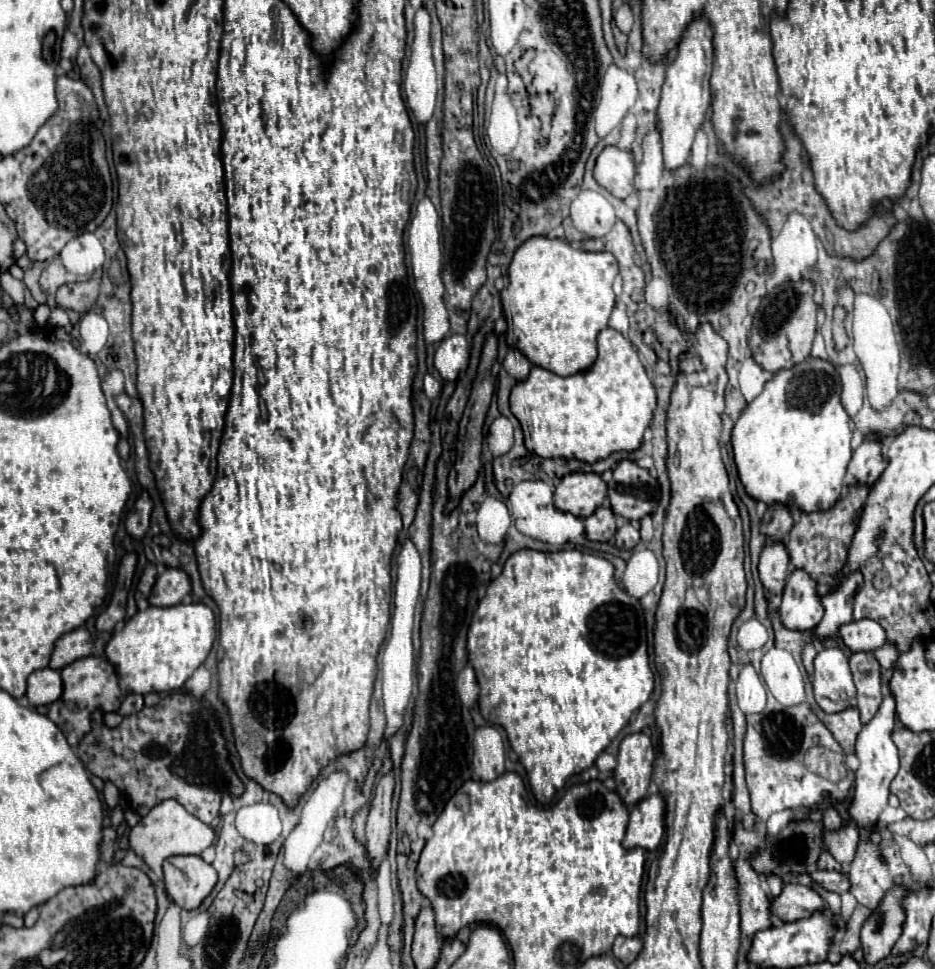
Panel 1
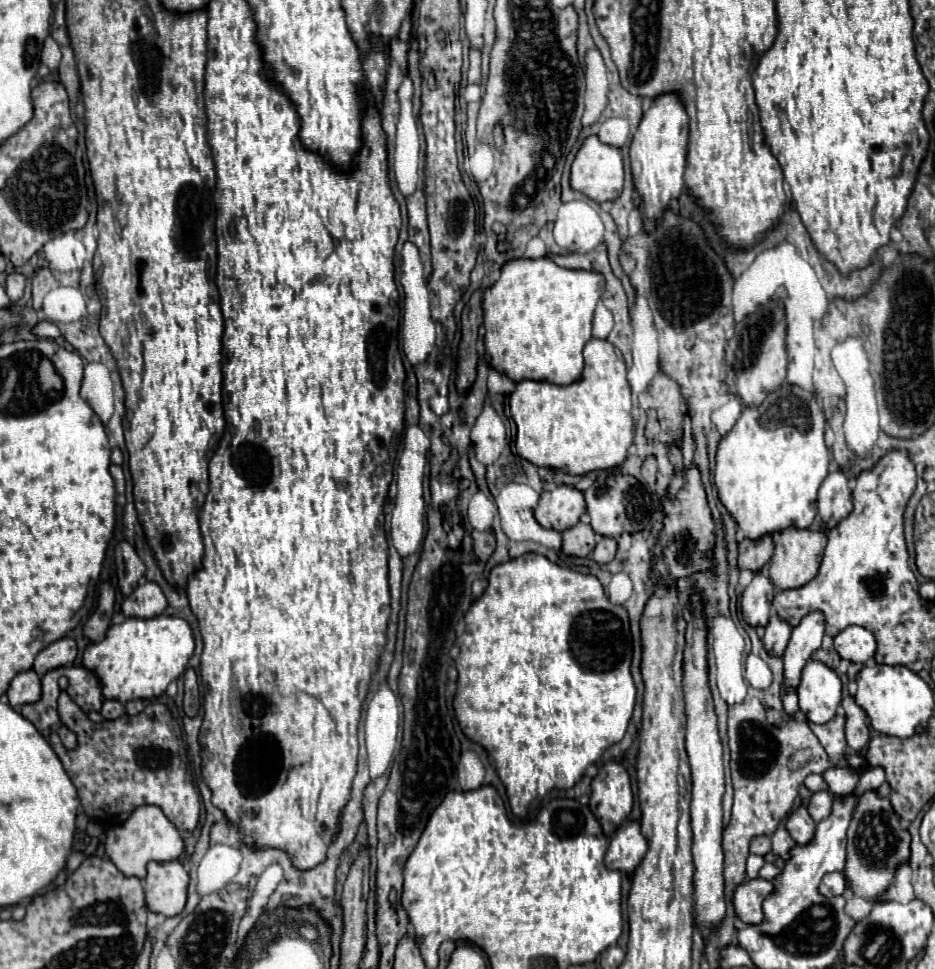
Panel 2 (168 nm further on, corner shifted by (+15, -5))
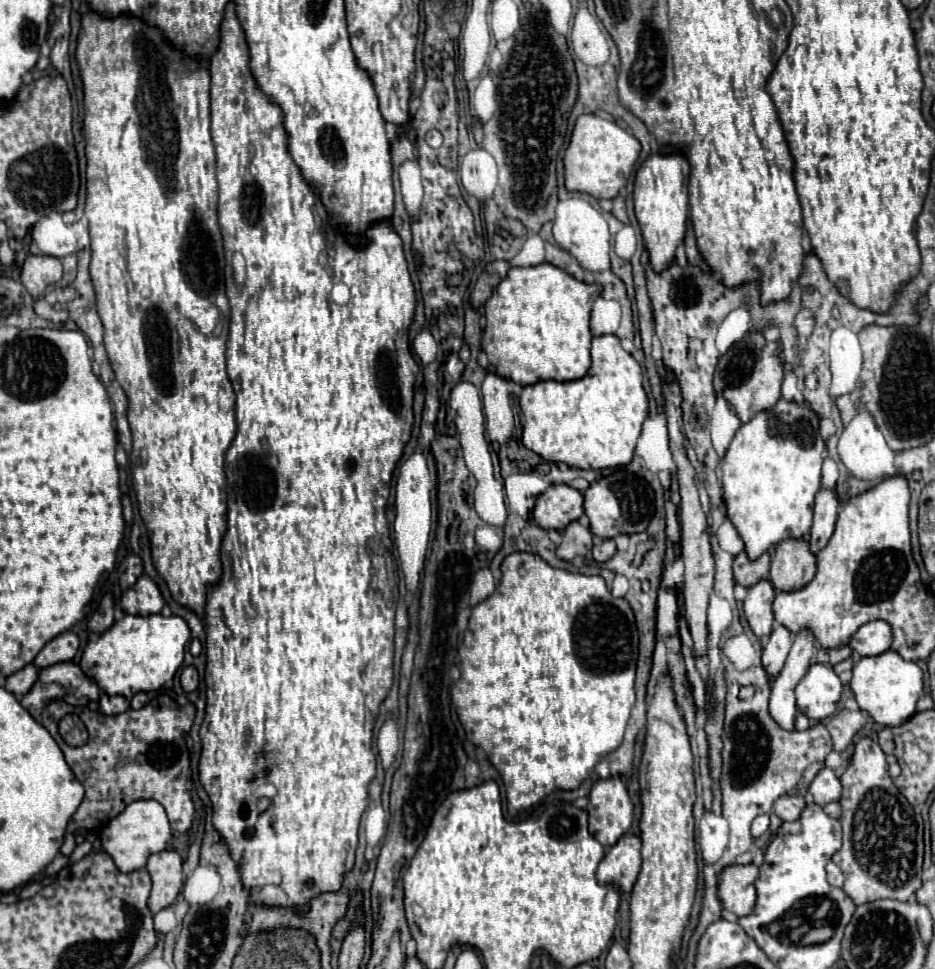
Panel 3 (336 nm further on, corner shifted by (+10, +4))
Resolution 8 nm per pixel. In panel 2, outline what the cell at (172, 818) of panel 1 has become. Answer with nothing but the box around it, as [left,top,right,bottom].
[106,806,184,878]

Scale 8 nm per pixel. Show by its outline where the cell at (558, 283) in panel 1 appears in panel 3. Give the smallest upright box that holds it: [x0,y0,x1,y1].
[483,263,601,385]

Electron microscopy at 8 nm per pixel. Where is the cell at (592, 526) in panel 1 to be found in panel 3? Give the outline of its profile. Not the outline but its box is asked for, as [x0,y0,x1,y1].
[557,521,593,561]

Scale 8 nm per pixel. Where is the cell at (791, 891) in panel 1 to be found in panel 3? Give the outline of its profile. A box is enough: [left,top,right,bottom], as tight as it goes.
[719,865,759,917]

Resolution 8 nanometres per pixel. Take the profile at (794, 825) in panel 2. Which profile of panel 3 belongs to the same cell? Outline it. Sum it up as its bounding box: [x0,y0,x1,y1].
[773,795,807,821]

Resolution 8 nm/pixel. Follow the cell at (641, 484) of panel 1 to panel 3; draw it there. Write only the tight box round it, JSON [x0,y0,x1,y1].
[583,469,655,539]

